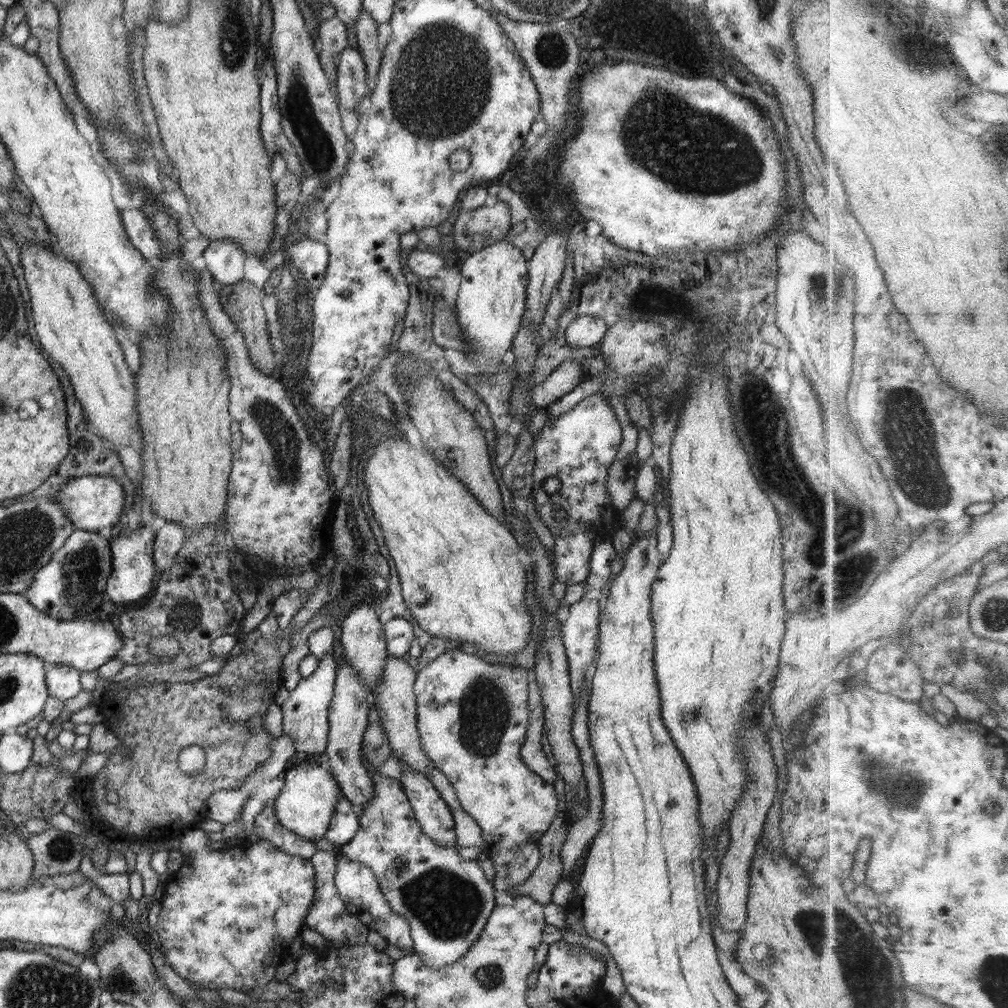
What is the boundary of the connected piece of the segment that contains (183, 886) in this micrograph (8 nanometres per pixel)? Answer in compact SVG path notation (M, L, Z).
M198 828L188 829L178 836L180 846L179 851L183 854L184 863L178 871L169 875L168 881L164 884L165 889L163 898L160 900L161 911L159 919L154 929L158 932L160 944L162 944L162 954L166 954L166 962L170 964L174 972L177 972L182 978L190 983L190 986L202 986L202 988L209 988L210 990L218 990L219 988L232 988L246 992L254 986L264 986L271 980L274 980L276 968L284 956L290 955L290 944L294 938L299 936L299 930L302 924L305 923L308 909L312 902L314 902L315 889L315 872L313 864L304 858L286 854L279 848L276 848L271 842L266 840L259 840L259 844L246 843L242 846L220 851L210 850L208 848L207 832Z

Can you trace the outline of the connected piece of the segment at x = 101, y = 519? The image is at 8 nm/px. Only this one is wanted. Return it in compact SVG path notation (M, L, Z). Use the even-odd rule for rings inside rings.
M81 476L70 478L56 493L65 515L72 521L76 529L98 532L101 528L116 525L118 519L126 512L124 509L124 489L111 476Z

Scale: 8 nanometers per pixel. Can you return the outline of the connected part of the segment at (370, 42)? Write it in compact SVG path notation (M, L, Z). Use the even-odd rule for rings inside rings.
M362 9L355 18L353 28L356 28L356 40L359 53L362 55L366 67L366 82L372 85L377 81L377 74L381 67L382 51L378 42L377 22Z

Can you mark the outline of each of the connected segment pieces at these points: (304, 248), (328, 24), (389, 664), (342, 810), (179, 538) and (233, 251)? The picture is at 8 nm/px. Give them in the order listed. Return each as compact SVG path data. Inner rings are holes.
M302 238L300 242L292 242L286 248L290 262L305 276L305 281L312 287L318 288L326 278L326 268L329 250L324 241L312 241Z
M336 15L320 22L318 30L319 61L330 79L330 84L334 84L338 59L341 57L341 52L351 45L351 33L342 20L336 18Z
M400 657L388 658L381 674L382 682L376 688L376 701L379 721L385 728L391 753L398 758L400 764L408 764L415 772L425 775L435 764L424 753L421 745L421 736L417 731L417 699L414 693L414 684L417 670L412 668L406 660Z
M342 795L337 800L332 820L324 837L338 847L350 842L359 829L358 813L352 801Z
M172 521L165 524L155 534L153 557L156 570L161 574L175 565L179 550L189 537L184 525Z
M234 239L211 240L203 257L205 267L223 288L244 279L247 254Z

